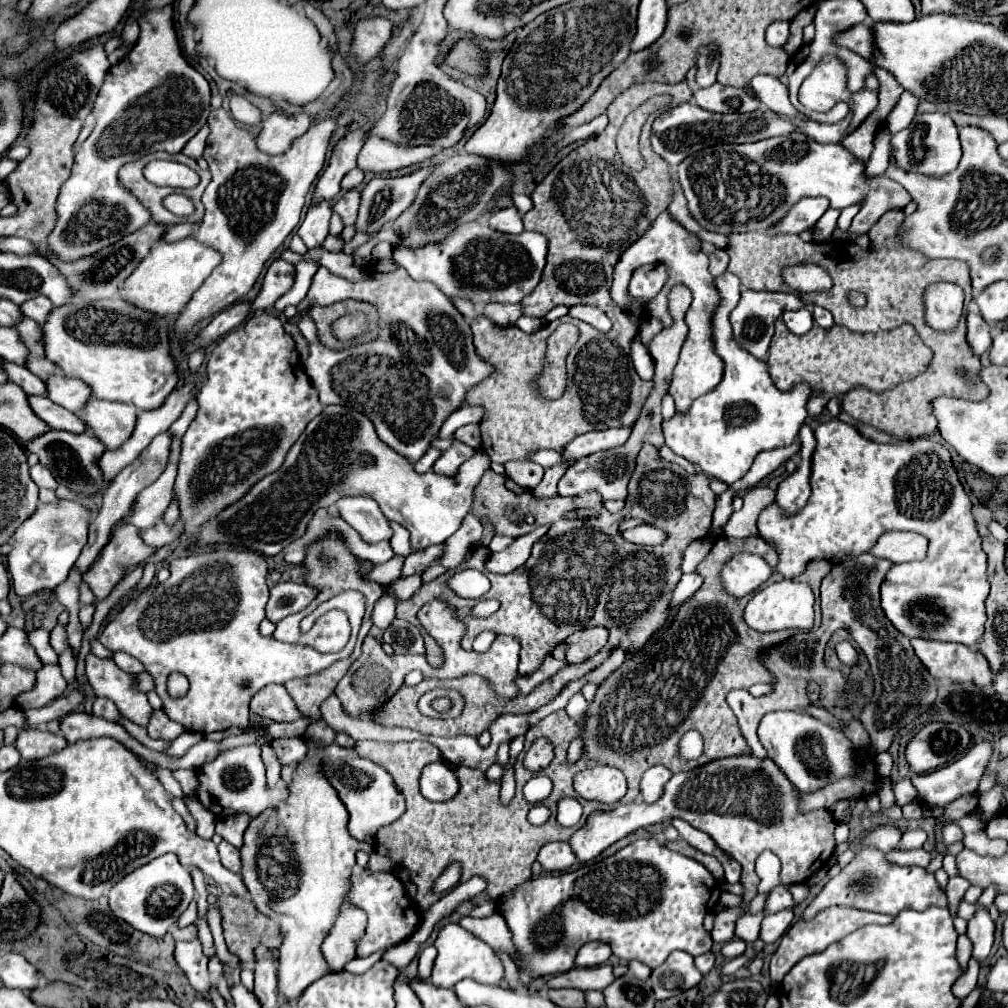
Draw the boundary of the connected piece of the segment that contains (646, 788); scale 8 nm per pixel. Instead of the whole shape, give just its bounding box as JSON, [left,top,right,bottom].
[641,766,671,802]

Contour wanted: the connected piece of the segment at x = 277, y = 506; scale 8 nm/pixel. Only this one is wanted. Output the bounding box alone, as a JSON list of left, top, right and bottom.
[193,406,489,556]

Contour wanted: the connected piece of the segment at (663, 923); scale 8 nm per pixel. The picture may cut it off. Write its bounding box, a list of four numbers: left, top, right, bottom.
[501,838,721,986]

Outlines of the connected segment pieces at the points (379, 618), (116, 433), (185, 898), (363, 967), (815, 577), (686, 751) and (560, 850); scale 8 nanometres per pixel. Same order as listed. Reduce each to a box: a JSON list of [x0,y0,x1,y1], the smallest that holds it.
[[373,596,395,630],[79,398,137,450],[109,854,193,938],[347,950,387,972],[793,560,831,600],[679,730,703,760],[537,842,575,872]]

